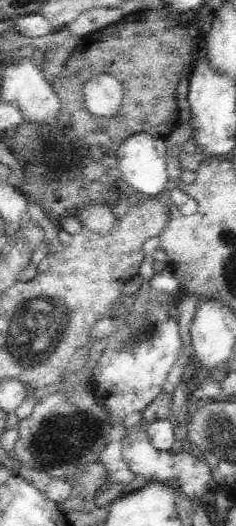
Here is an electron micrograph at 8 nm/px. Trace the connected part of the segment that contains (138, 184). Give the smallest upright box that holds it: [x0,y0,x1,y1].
[115,132,169,197]

